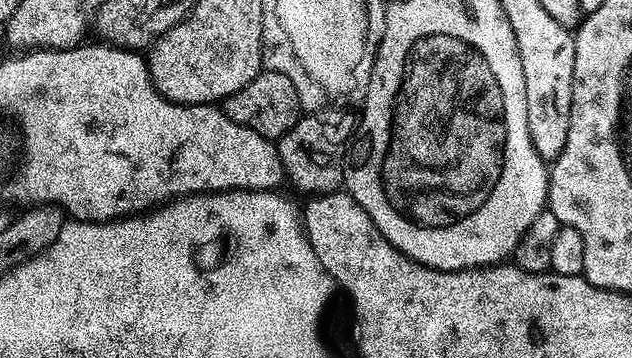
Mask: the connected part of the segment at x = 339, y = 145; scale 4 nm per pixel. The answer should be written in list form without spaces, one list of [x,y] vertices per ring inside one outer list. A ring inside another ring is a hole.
[[[325,109],[319,113],[301,114],[299,121],[276,143],[279,166],[284,166],[288,179],[300,191],[309,191],[309,196],[330,195],[344,187],[344,168],[346,166],[346,148],[354,135],[354,115],[348,111]]]

